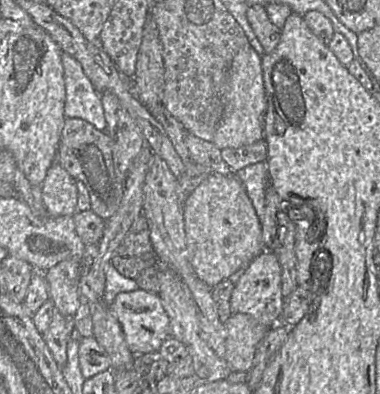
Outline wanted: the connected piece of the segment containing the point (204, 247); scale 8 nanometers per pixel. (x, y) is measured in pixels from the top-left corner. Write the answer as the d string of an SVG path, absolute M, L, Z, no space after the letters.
M213 173L186 199L183 205L186 245L190 262L198 277L214 287L245 268L265 247L258 215L245 187L234 175Z

